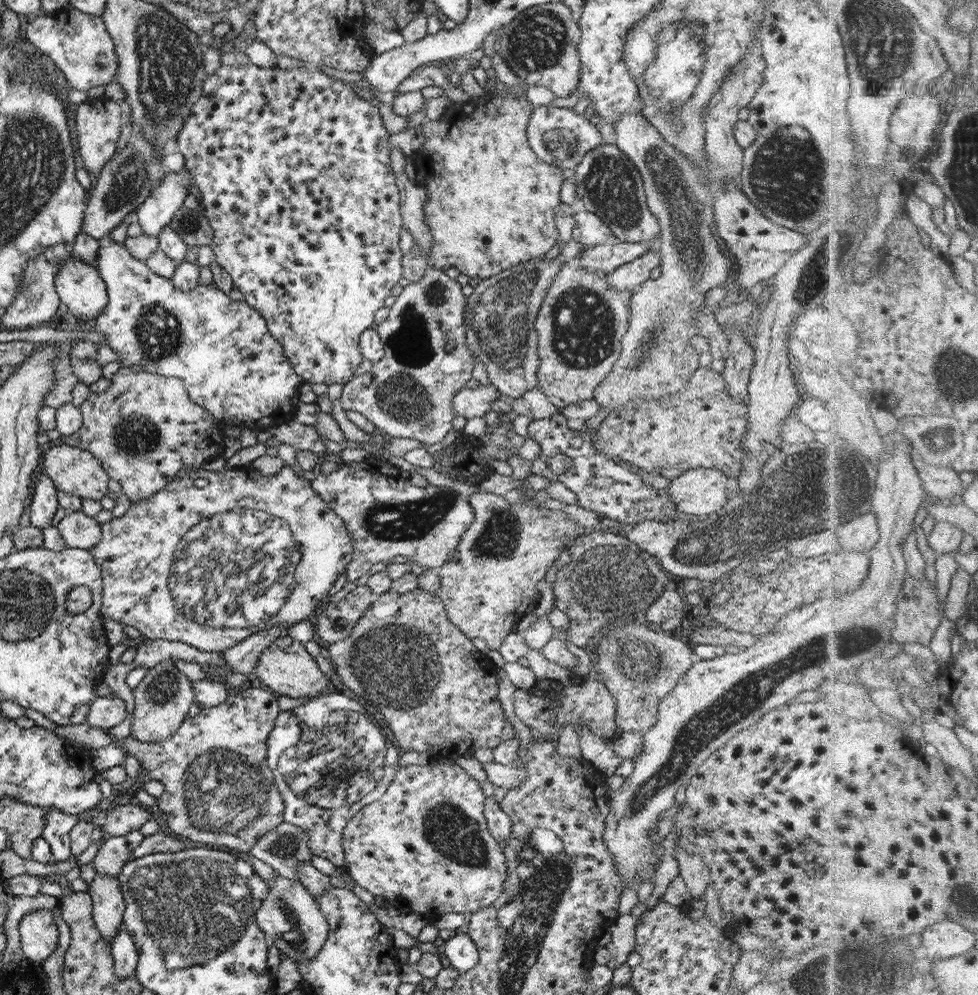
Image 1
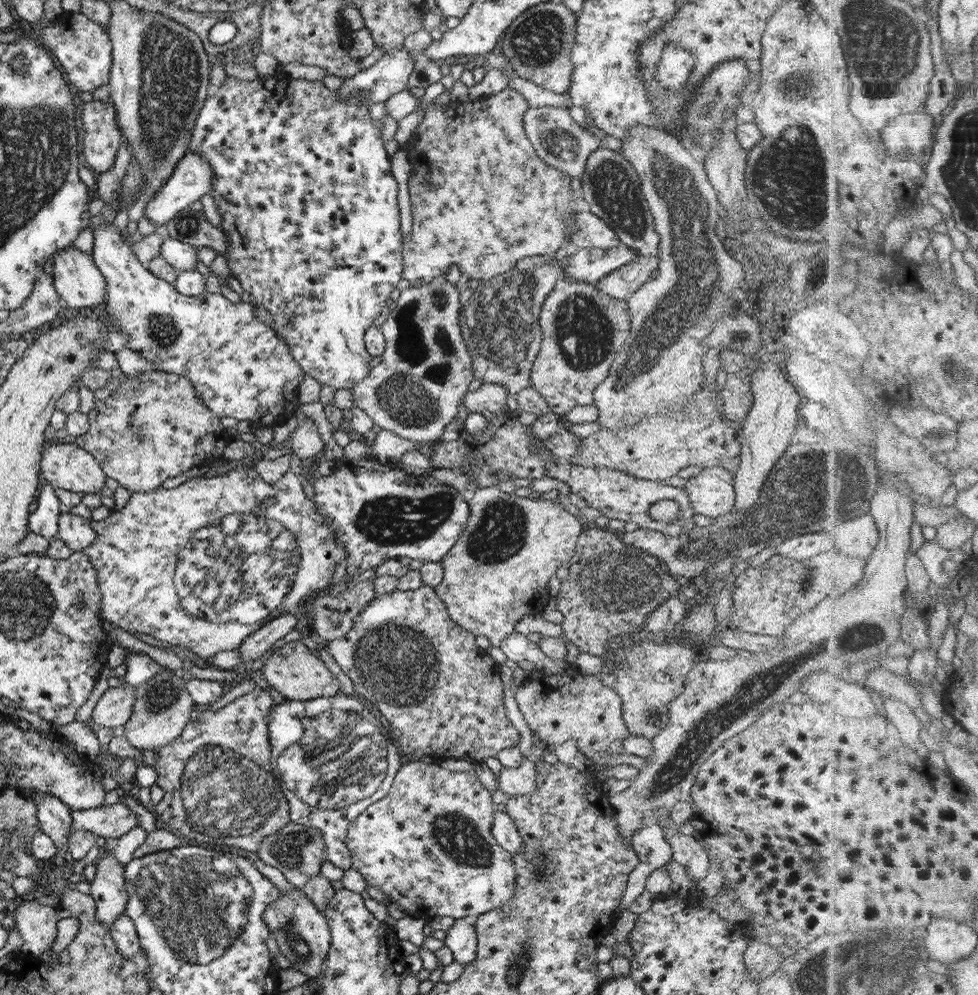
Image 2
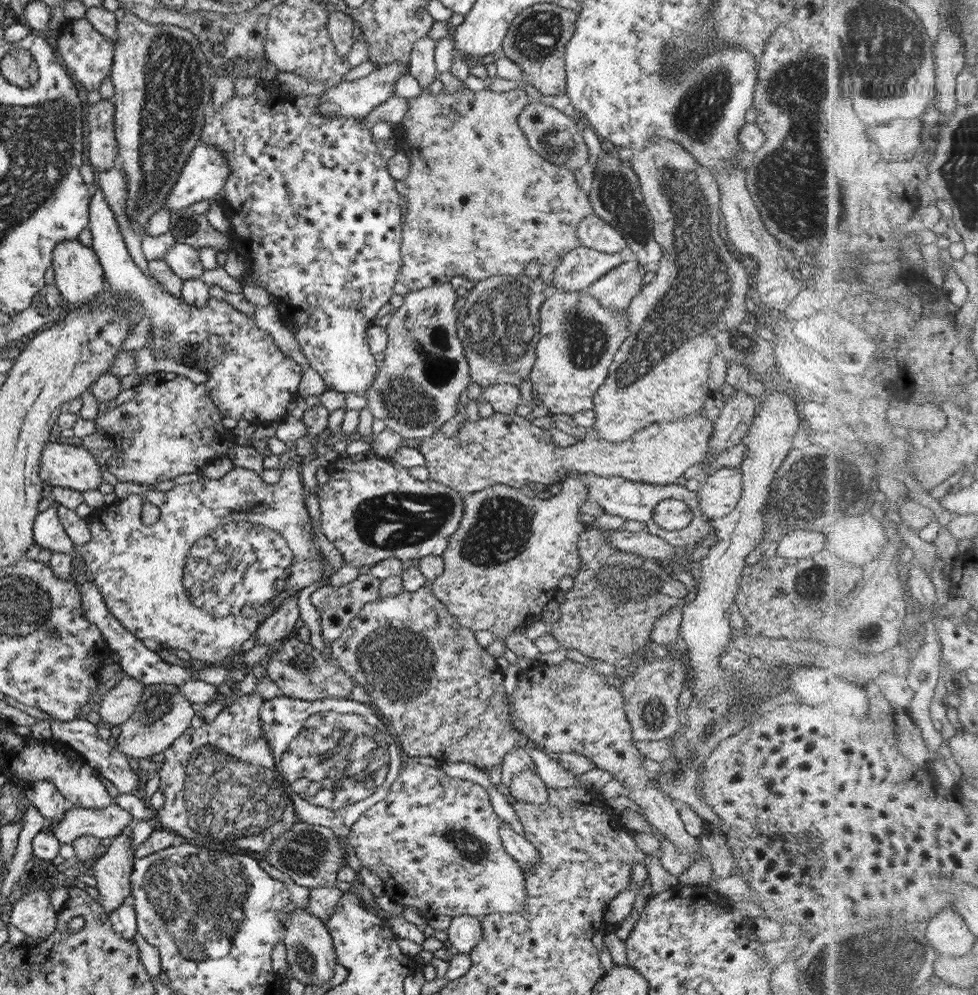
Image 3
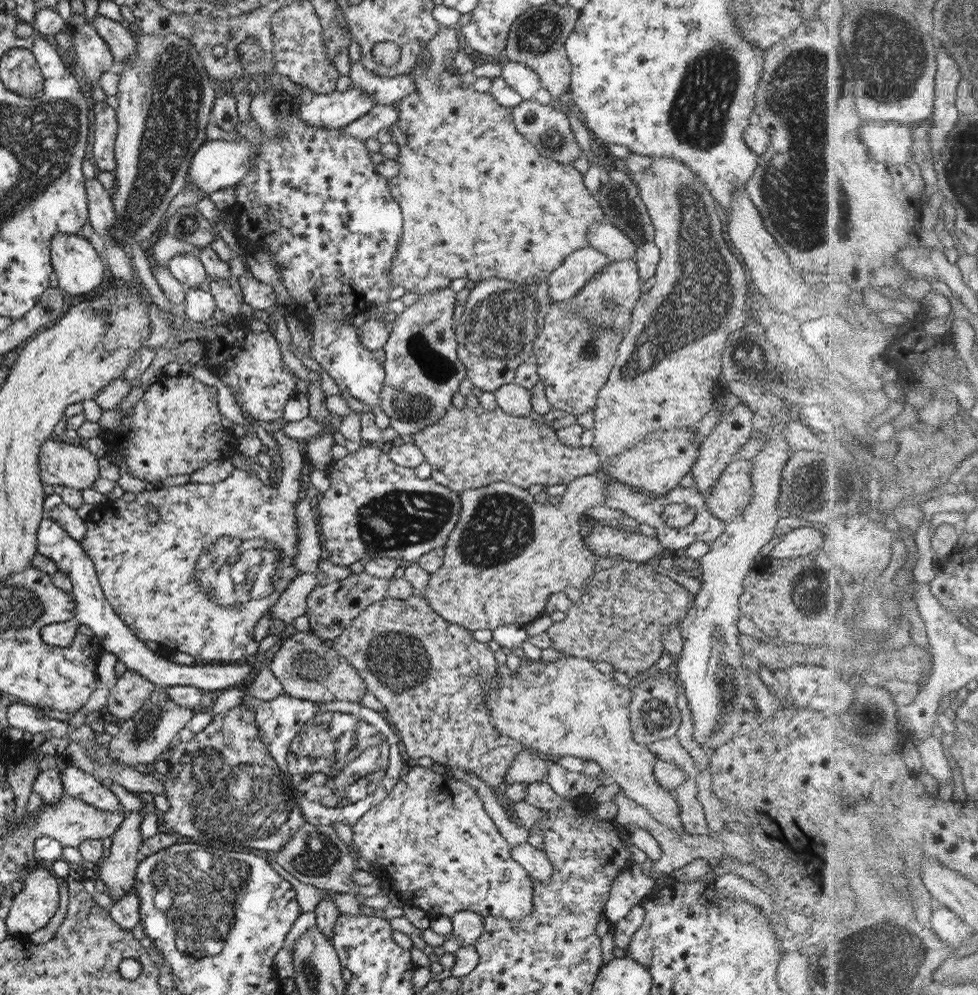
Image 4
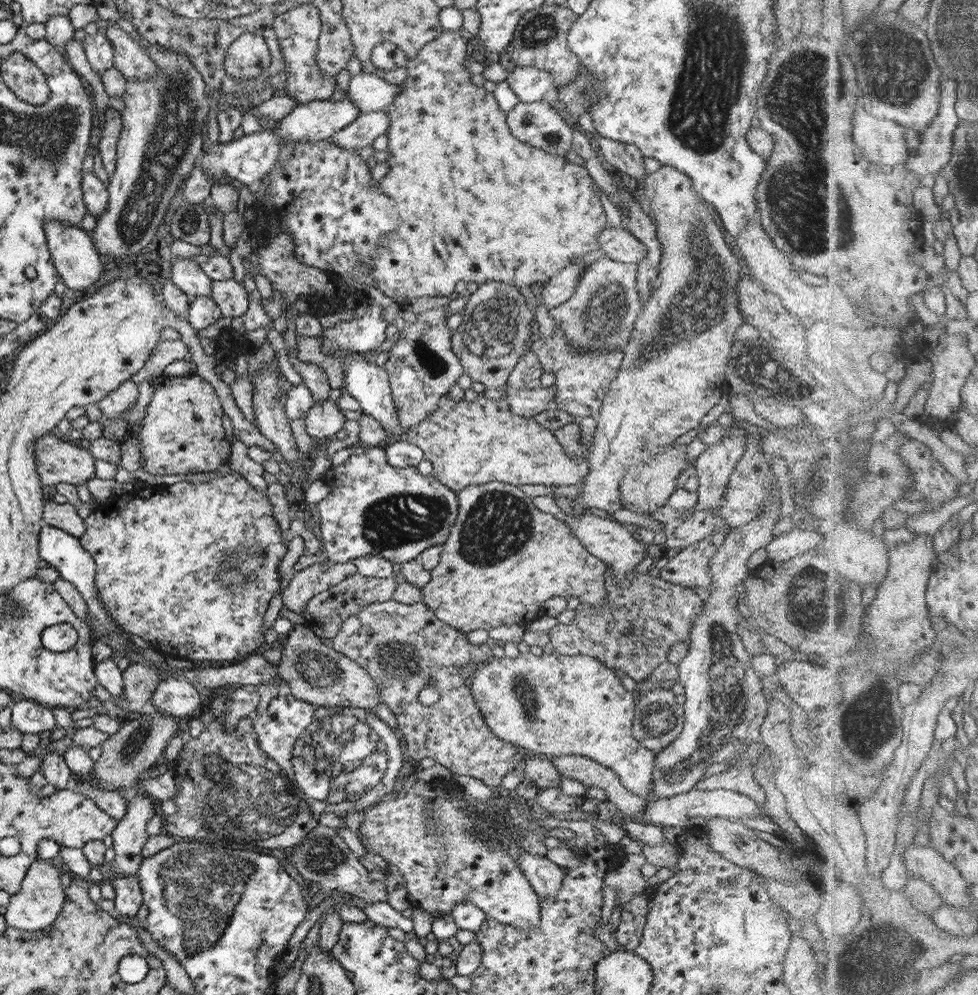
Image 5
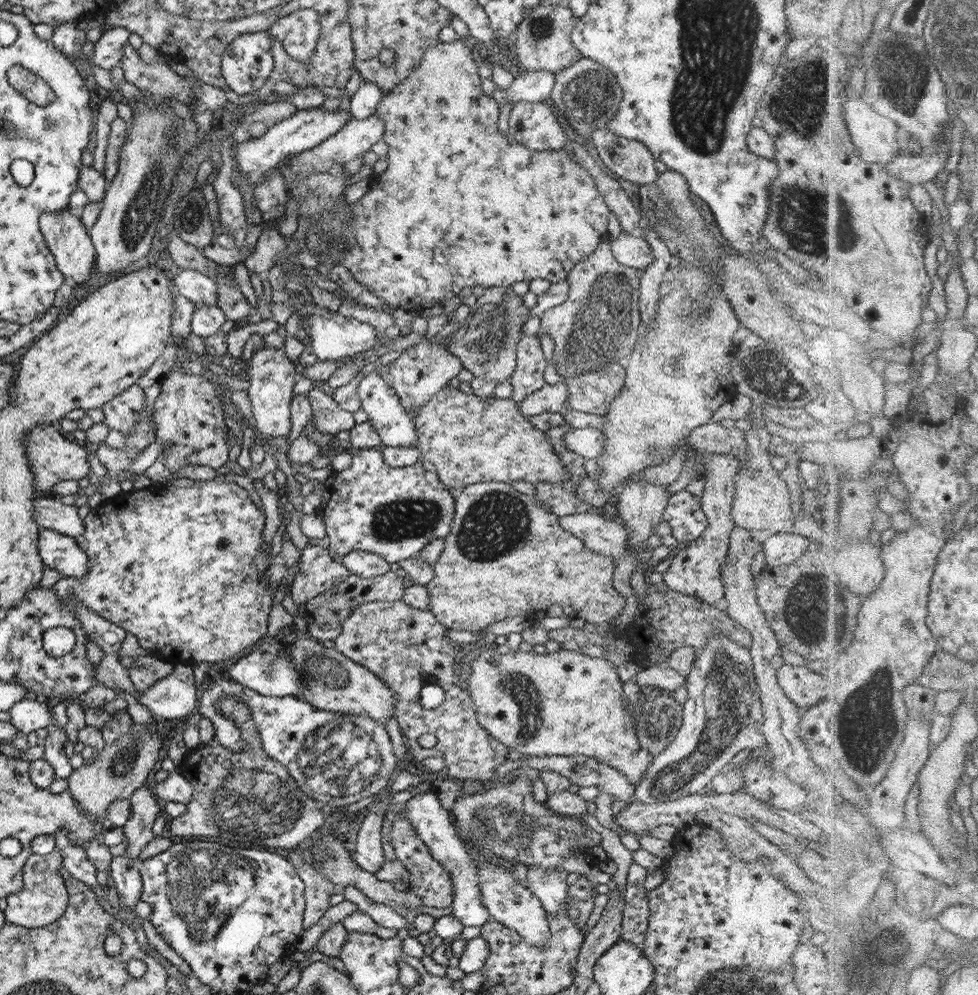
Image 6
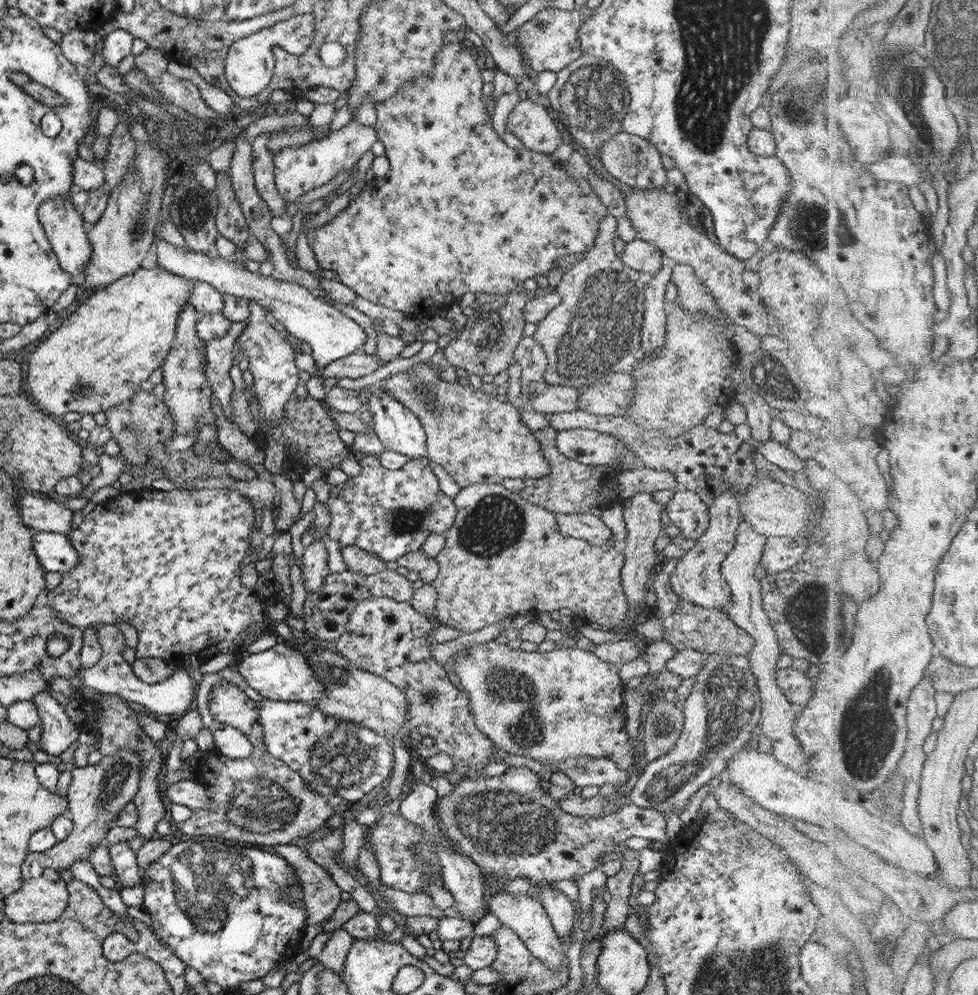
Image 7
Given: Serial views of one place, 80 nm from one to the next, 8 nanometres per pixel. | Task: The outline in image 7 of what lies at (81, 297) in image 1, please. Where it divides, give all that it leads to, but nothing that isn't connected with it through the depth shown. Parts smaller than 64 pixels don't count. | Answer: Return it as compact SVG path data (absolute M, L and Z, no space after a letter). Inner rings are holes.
M57 196L51 200L43 200L43 203L39 204L39 208L37 208L36 216L59 268L63 272L67 272L67 275L73 280L79 280L81 272L83 272L83 268L91 256L91 245L89 245L87 236L83 231L84 222L71 206L69 196L63 196L63 198Z

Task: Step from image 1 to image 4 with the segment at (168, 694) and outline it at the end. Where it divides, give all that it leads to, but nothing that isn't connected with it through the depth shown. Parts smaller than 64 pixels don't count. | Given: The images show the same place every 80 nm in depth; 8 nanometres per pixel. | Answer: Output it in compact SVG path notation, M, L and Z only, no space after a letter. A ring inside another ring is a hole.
M161 689L151 692L149 699L139 708L139 711L131 718L117 723L118 732L106 745L107 757L117 761L118 764L130 765L131 768L150 766L155 758L177 739L177 732L190 722L195 711L175 705Z

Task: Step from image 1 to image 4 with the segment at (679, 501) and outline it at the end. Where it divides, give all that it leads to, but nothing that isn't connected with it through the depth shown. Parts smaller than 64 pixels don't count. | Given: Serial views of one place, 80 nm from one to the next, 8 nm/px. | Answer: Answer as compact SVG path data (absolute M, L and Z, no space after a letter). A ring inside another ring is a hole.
M752 460L731 461L709 491L706 506L719 520L731 520L741 514L751 499Z

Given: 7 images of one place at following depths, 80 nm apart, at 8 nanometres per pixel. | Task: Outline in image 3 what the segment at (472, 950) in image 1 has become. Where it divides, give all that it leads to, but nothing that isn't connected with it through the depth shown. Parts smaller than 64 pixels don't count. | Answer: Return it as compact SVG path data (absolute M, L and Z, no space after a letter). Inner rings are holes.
M469 915L451 918L446 932L446 942L457 950L457 953L467 953L479 942L482 933L479 918Z

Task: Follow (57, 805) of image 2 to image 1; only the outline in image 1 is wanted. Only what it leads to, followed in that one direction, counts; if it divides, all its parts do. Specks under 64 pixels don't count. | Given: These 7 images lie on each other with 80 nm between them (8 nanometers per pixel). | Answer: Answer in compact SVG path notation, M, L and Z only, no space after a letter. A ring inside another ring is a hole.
M49 807L45 814L45 828L40 834L50 846L54 862L67 860L70 857L70 840L68 832L79 820L75 815L63 814Z

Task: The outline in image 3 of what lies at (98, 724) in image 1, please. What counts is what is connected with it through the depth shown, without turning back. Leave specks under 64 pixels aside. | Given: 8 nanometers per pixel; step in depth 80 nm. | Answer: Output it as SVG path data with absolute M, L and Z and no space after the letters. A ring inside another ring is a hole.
M124 675L102 698L95 713L102 722L118 726L128 720L143 693L145 685Z

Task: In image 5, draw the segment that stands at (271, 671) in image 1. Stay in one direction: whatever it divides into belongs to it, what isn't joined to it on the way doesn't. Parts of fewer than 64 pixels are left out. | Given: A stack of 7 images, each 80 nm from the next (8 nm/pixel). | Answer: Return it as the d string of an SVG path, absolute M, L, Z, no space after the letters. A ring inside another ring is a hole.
M292 625L293 631L280 648L281 661L278 664L277 678L286 687L286 693L295 700L324 708L349 707L367 712L381 703L378 689L371 676L350 658L335 652L329 643L317 638L304 625Z

